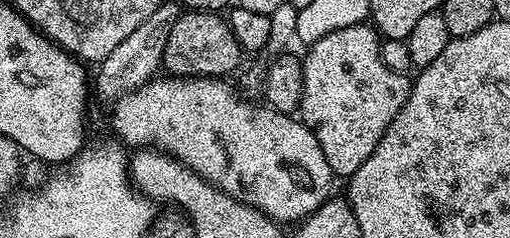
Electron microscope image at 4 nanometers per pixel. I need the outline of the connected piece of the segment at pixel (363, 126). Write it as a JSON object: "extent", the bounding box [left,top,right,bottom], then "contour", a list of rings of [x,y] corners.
{"extent":[297,24,412,180],"contour":[[[360,24],[358,26],[350,26],[349,28],[337,28],[337,32],[329,32],[329,36],[321,36],[321,40],[310,43],[306,47],[307,54],[302,55],[303,59],[303,91],[301,92],[301,104],[297,111],[298,117],[311,129],[313,136],[317,136],[317,140],[321,144],[321,148],[325,152],[325,160],[329,160],[329,168],[332,175],[343,177],[343,180],[350,179],[353,172],[357,172],[357,168],[361,168],[361,164],[365,164],[365,160],[369,160],[369,156],[373,156],[373,148],[377,148],[377,144],[381,140],[381,136],[385,136],[385,132],[389,128],[391,121],[397,116],[397,112],[401,112],[401,108],[405,104],[405,100],[411,91],[412,79],[407,74],[398,74],[389,68],[385,68],[385,64],[379,55],[380,35],[377,33],[374,25]]]}

